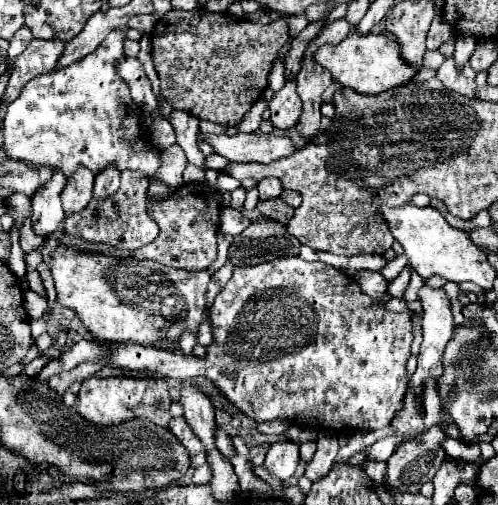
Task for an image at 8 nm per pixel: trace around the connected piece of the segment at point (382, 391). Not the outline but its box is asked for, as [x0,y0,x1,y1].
[34,256,414,432]

